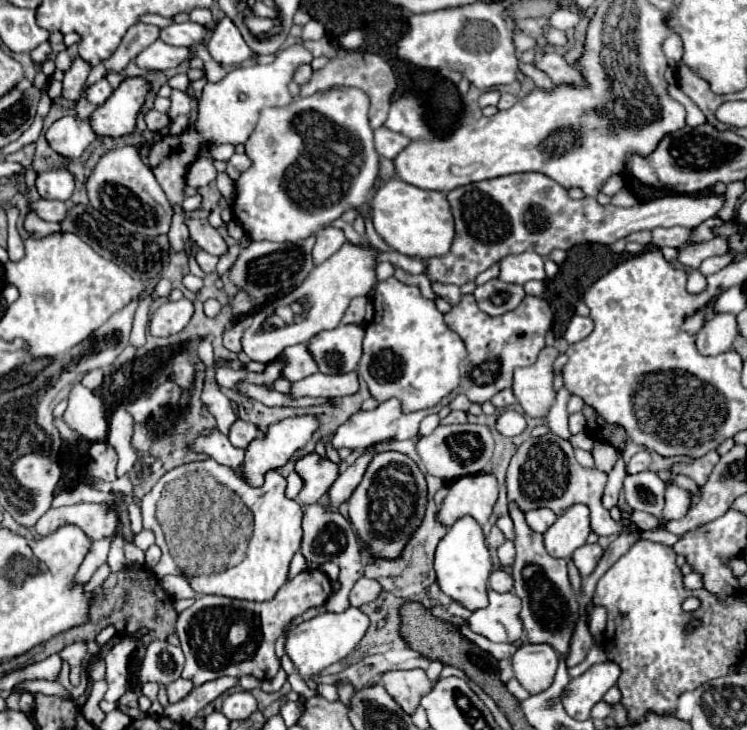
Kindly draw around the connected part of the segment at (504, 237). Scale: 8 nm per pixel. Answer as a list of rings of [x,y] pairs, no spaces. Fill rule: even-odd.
[[[527,172],[499,176],[493,180],[473,182],[459,186],[447,194],[451,214],[455,220],[455,238],[449,254],[437,258],[425,258],[425,274],[431,282],[441,284],[465,284],[473,282],[477,274],[499,262],[503,256],[537,252],[547,256],[551,250],[569,250],[575,244],[599,242],[613,244],[633,232],[653,230],[659,226],[699,226],[707,218],[713,218],[723,206],[723,196],[663,196],[631,208],[617,208],[613,204],[601,206],[595,198],[571,200],[567,190],[545,174]]]

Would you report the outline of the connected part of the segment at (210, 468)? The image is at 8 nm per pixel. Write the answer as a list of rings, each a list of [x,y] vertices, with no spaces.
[[[207,458],[203,462],[193,462],[193,464],[185,464],[185,466],[179,466],[171,472],[167,472],[159,482],[163,482],[161,490],[153,490],[157,494],[153,494],[153,500],[149,504],[149,494],[143,496],[141,500],[141,512],[143,512],[143,526],[145,528],[151,528],[155,534],[161,534],[159,538],[163,538],[161,544],[161,550],[163,550],[163,556],[161,556],[161,562],[157,566],[151,568],[151,572],[155,574],[155,578],[161,579],[161,576],[181,574],[181,570],[175,566],[175,562],[169,558],[169,548],[165,544],[165,536],[161,532],[161,526],[155,518],[155,510],[157,510],[157,498],[159,494],[165,490],[165,486],[175,480],[175,478],[181,478],[181,476],[187,476],[187,474],[195,474],[195,472],[207,472],[209,476],[213,476],[219,484],[227,486],[229,490],[233,490],[243,506],[249,510],[249,514],[253,516],[253,522],[251,522],[251,534],[245,534],[243,532],[243,542],[247,544],[245,548],[245,556],[243,556],[243,562],[225,570],[225,572],[219,572],[219,574],[211,574],[211,576],[193,576],[189,578],[189,584],[191,588],[197,592],[197,594],[215,594],[215,596],[227,596],[227,598],[239,598],[239,600],[273,600],[277,590],[287,582],[287,574],[289,574],[289,562],[293,558],[293,554],[299,550],[301,546],[301,536],[303,536],[303,530],[301,530],[301,520],[303,520],[303,510],[301,510],[301,504],[297,504],[295,500],[289,500],[285,496],[285,478],[279,474],[279,472],[267,472],[265,476],[265,484],[259,486],[259,488],[251,488],[249,484],[243,484],[243,480],[239,480],[239,476],[235,476],[235,472],[227,466],[221,466],[217,464],[215,460]]]

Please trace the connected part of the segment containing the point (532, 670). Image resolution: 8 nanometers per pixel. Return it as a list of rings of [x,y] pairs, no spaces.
[[[523,642],[511,658],[515,678],[529,694],[543,692],[551,686],[557,670],[557,652],[549,644],[527,644]]]

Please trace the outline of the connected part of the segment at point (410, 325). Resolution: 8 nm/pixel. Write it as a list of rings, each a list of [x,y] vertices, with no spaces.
[[[387,278],[377,284],[375,296],[375,318],[365,328],[365,340],[363,340],[363,356],[359,362],[359,374],[363,374],[363,380],[369,386],[371,396],[381,404],[389,398],[399,398],[403,412],[415,412],[437,406],[445,396],[449,396],[461,382],[459,376],[459,364],[467,356],[463,342],[447,324],[443,322],[443,314],[437,310],[435,302],[421,296],[417,286],[401,284],[397,278]]]

